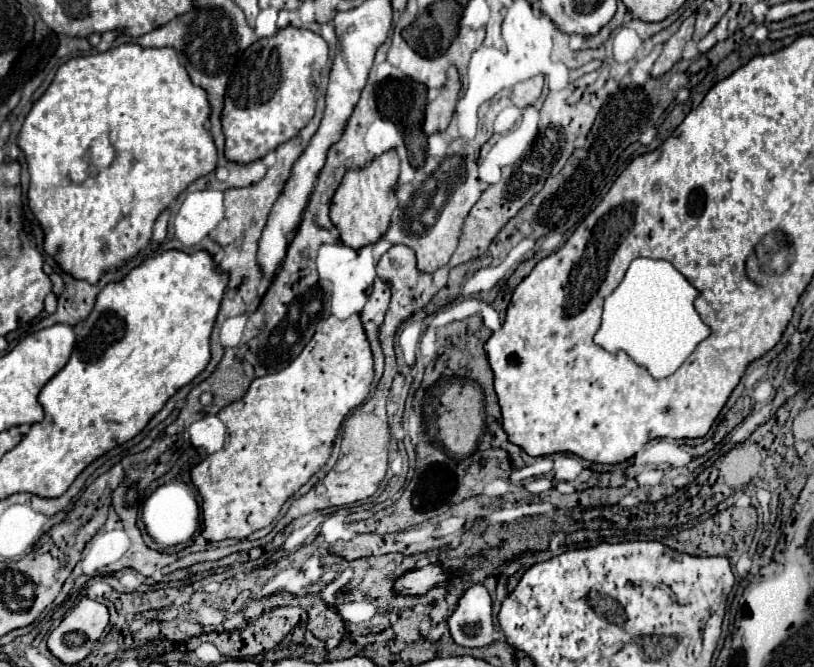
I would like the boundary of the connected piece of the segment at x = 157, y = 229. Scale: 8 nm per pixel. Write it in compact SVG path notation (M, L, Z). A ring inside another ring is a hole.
M163 211L157 219L157 223L153 226L152 240L156 243L162 243L167 236L167 219L169 219L169 211Z

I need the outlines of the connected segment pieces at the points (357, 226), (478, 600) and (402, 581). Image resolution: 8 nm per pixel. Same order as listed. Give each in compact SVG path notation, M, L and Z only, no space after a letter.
M395 149L385 151L381 157L375 157L371 165L363 169L345 173L331 201L331 221L339 229L341 241L347 247L361 249L365 245L377 243L383 237L383 233L389 227L391 213L397 207L397 197L395 197L397 177L399 177L399 155Z
M481 583L471 585L457 601L455 611L447 619L449 633L457 645L485 647L493 633L491 597Z
M427 565L399 577L395 583L395 591L401 591L405 595L421 595L433 585L445 585L445 573L441 573L437 565Z

